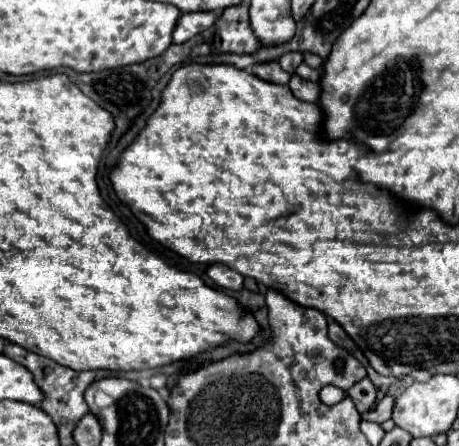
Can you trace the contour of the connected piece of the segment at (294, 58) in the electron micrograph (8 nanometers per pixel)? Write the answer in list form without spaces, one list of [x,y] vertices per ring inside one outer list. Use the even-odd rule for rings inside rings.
[[[286,52],[280,56],[280,66],[288,72],[288,74],[294,74],[296,66],[302,62],[302,52]]]

